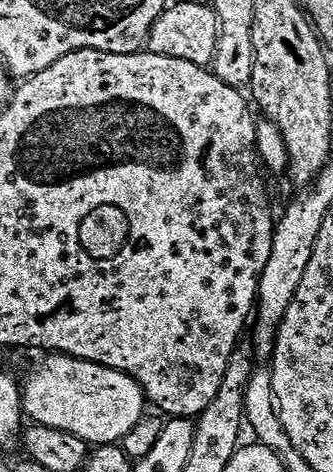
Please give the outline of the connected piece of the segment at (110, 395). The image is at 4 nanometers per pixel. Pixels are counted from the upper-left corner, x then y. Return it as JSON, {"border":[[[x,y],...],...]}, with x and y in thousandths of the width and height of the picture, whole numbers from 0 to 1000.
{"border":[[[237,756],[219,765],[150,765],[150,773],[138,773],[138,790],[114,790],[114,799],[102,799],[102,816],[90,816],[90,841],[63,841],[63,864],[75,881],[90,881],[87,890],[99,898],[204,915],[270,947],[363,936],[363,926],[384,924],[423,896],[426,864],[441,864],[444,850],[426,818],[384,790],[318,782],[276,767],[234,773],[237,767]]]}

